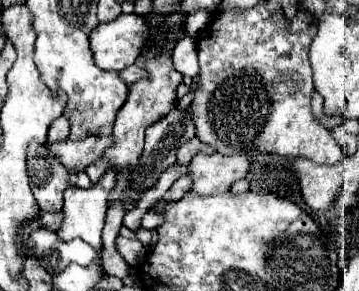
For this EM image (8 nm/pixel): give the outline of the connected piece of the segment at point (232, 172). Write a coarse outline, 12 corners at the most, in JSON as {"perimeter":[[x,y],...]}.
{"perimeter":[[195,155],[193,191],[229,191],[249,171],[249,155]]}

